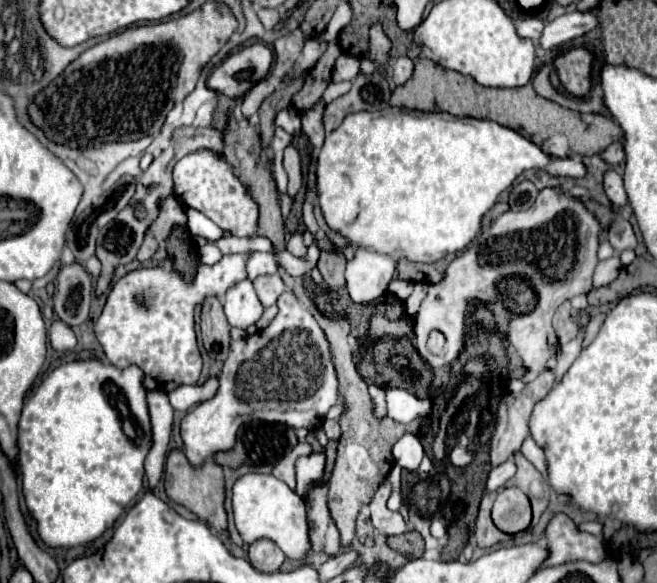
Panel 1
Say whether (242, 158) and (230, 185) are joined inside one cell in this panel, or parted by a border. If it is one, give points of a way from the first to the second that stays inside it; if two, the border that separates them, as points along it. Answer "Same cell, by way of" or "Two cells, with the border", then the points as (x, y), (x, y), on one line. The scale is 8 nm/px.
Two cells, with the border (223, 156), (231, 164), (239, 179), (249, 188), (253, 199), (259, 204), (260, 215), (256, 235)

